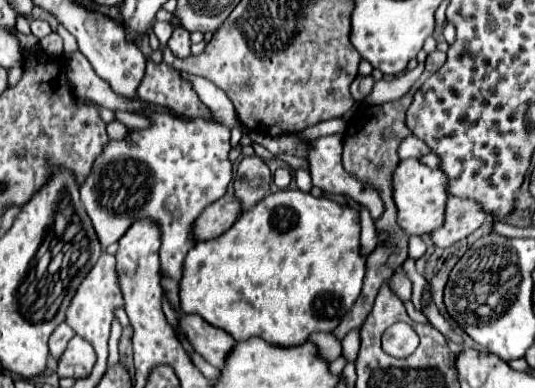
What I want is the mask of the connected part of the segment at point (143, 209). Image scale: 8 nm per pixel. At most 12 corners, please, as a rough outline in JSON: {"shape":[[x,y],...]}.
{"shape":[[143,113],[81,185],[103,247],[119,223],[161,229],[179,331],[221,369],[233,337],[181,311],[193,221],[233,175],[229,129]]}

